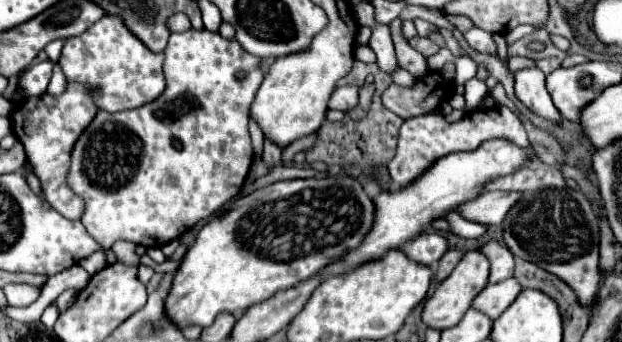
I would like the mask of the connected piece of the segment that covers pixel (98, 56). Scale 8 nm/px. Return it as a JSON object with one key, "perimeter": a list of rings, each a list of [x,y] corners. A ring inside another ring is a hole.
{"perimeter":[[[103,17],[93,23],[85,33],[69,37],[63,45],[59,67],[67,81],[87,85],[95,105],[103,111],[117,113],[125,109],[137,109],[155,101],[167,87],[163,75],[165,53],[151,53],[141,41],[123,25],[121,17]]]}

